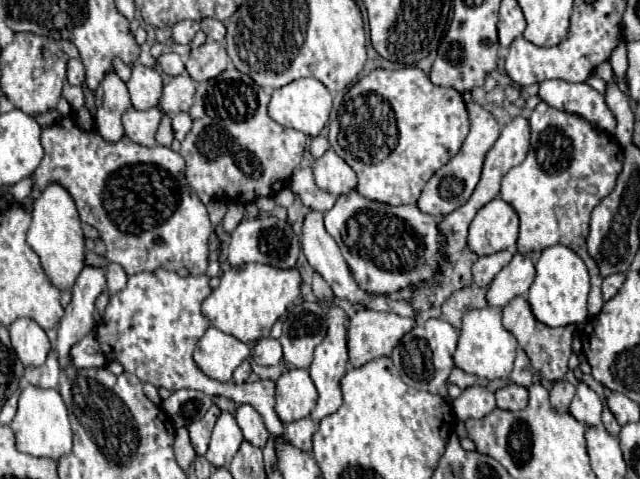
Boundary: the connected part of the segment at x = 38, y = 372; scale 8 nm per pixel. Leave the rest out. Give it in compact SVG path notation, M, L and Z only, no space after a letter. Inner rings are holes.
M51 351L47 361L41 367L27 367L25 369L25 379L41 389L55 389L59 383L59 363L57 363L57 355Z

